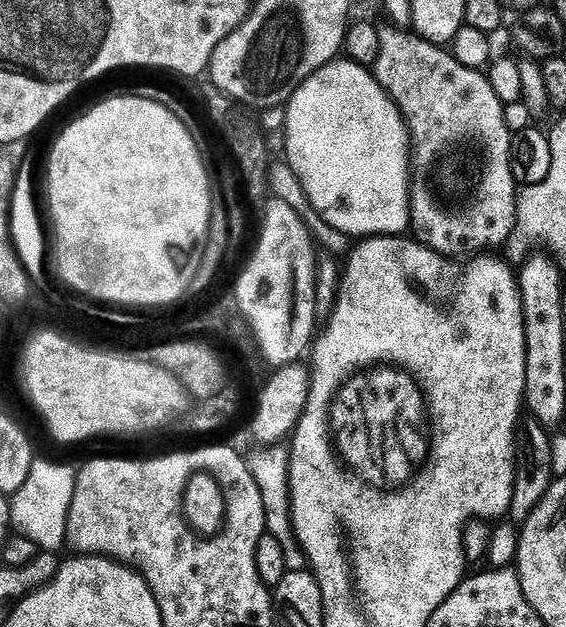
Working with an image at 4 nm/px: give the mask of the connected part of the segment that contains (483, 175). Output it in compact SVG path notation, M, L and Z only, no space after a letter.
M386 22L378 29L380 52L376 58L372 71L378 84L388 95L390 101L398 108L406 122L406 130L410 134L410 228L419 244L425 244L433 252L438 252L447 258L462 258L458 256L470 256L466 258L478 258L483 254L490 254L493 248L502 248L510 240L510 235L519 231L518 223L518 198L520 185L514 178L512 170L512 157L514 154L515 133L510 133L511 121L506 118L504 103L497 97L496 91L490 85L489 75L483 74L476 68L465 68L456 57L445 47L430 44L421 36L411 31L399 31L391 23Z

